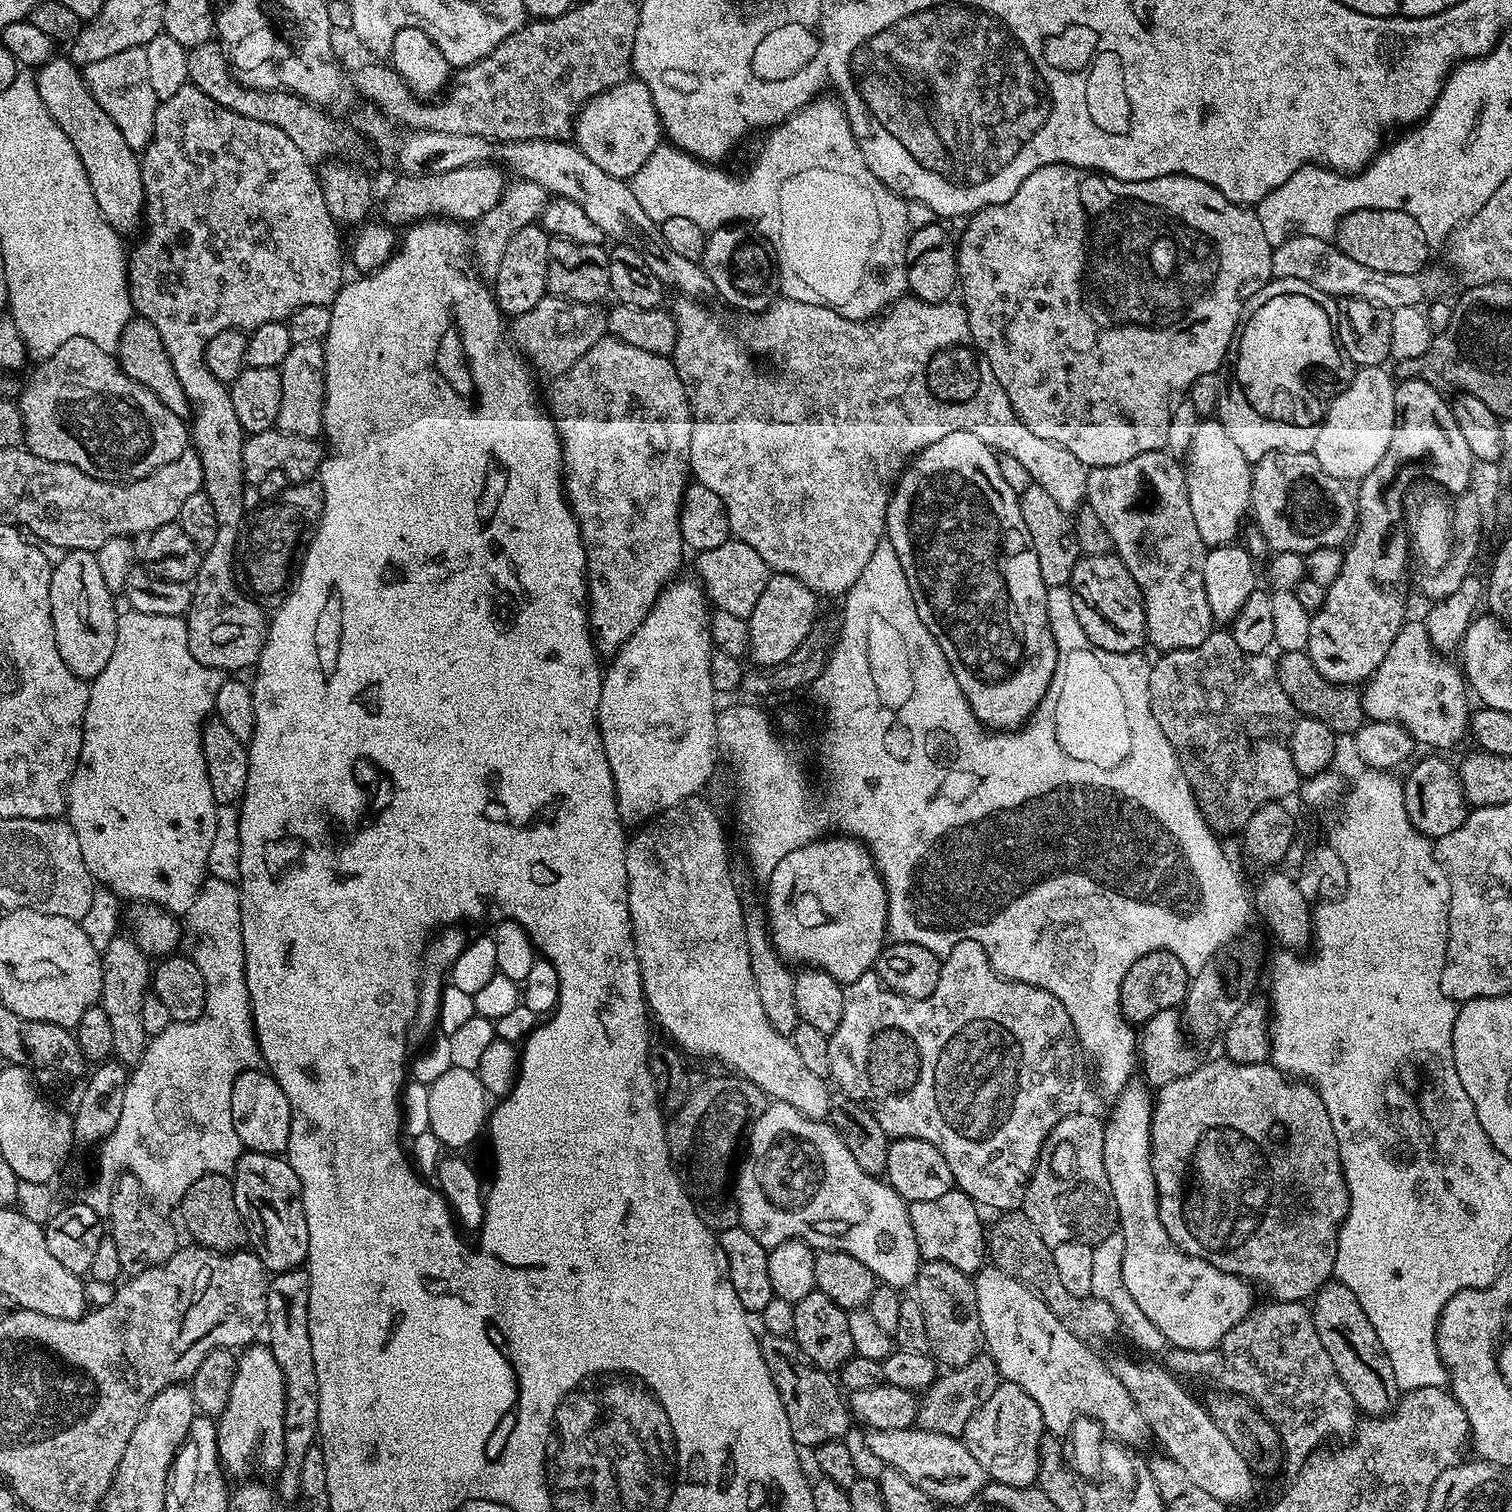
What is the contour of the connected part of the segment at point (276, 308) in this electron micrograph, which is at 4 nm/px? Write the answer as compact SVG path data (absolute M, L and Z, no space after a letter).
M186 83L178 94L170 94L170 98L159 101L156 105L154 114L154 134L149 144L142 149L140 156L140 169L142 170L142 186L144 187L144 215L146 217L146 232L148 228L148 237L137 246L131 249L128 261L128 293L132 295L132 307L135 315L144 316L154 326L158 326L158 334L162 337L162 346L170 358L170 366L174 366L174 374L178 382L182 384L185 398L188 399L191 411L194 415L190 420L190 444L198 453L202 462L204 471L203 493L210 498L210 506L214 506L214 518L216 519L216 533L214 542L210 542L208 548L203 549L200 558L200 569L196 575L194 583L191 585L192 601L186 613L186 623L188 626L188 645L190 654L198 658L207 668L219 668L225 673L232 674L235 668L251 669L257 663L264 649L264 644L268 640L268 626L270 616L261 605L257 604L243 588L240 587L237 578L234 561L236 559L236 543L240 527L244 525L246 507L244 508L244 488L246 481L244 478L244 463L242 462L242 450L246 433L244 427L238 422L238 416L234 414L234 404L229 385L223 384L206 366L204 351L214 338L214 334L222 334L222 330L238 328L241 330L251 330L262 326L266 322L275 320L287 321L290 316L295 314L300 307L331 305L336 295L346 283L344 277L344 264L346 268L346 252L340 249L340 236L336 219L330 214L330 210L324 201L322 186L317 169L313 161L308 160L290 142L290 138L278 126L270 126L266 122L258 122L254 118L242 118L242 114L234 114L226 106L220 106L214 102L214 98L208 98L202 94L192 84Z

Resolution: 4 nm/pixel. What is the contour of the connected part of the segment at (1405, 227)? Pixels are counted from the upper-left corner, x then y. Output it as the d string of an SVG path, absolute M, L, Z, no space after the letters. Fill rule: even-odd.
M1358 210L1348 215L1345 223L1336 230L1336 247L1354 262L1370 266L1370 270L1382 270L1386 274L1420 274L1425 271L1430 245L1422 226L1402 210Z

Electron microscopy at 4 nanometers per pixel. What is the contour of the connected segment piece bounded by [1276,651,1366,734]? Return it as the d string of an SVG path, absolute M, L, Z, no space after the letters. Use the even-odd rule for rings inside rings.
M1307 651L1280 652L1276 660L1276 673L1282 682L1282 690L1292 700L1300 716L1324 722L1337 734L1355 734L1365 723L1364 708L1360 705L1361 693L1355 687L1331 684L1326 678L1322 678L1322 674L1314 670L1314 662L1310 662Z

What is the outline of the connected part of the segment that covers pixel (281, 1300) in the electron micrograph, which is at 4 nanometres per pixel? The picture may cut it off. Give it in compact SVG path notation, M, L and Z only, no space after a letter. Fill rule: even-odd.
M303 1267L291 1268L285 1272L275 1273L268 1281L266 1294L266 1346L274 1354L274 1362L278 1362L278 1370L282 1370L284 1393L286 1394L286 1410L284 1411L284 1464L278 1469L280 1476L280 1494L278 1496L288 1502L295 1501L299 1494L299 1471L302 1469L302 1458L317 1443L320 1427L318 1426L318 1374L314 1370L314 1354L310 1350L310 1278Z

